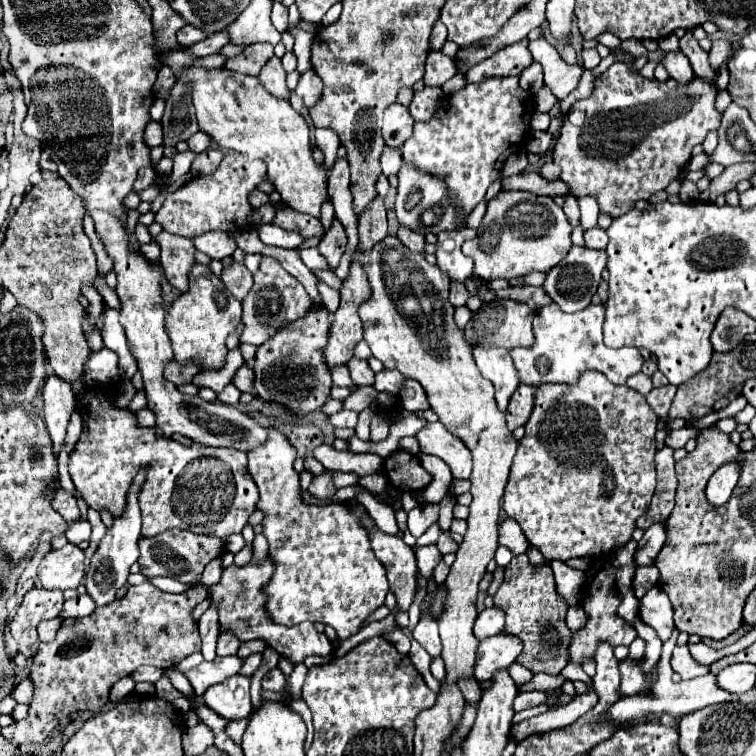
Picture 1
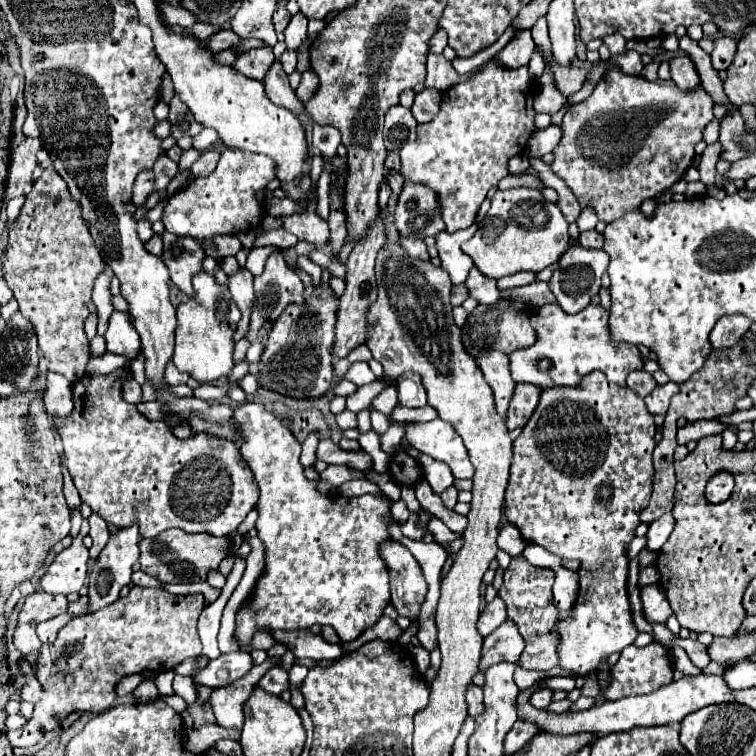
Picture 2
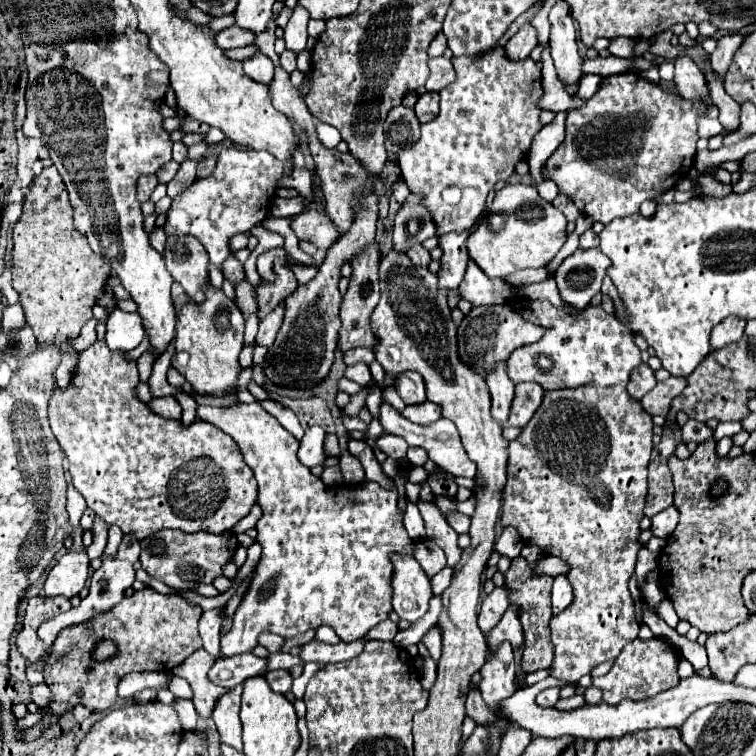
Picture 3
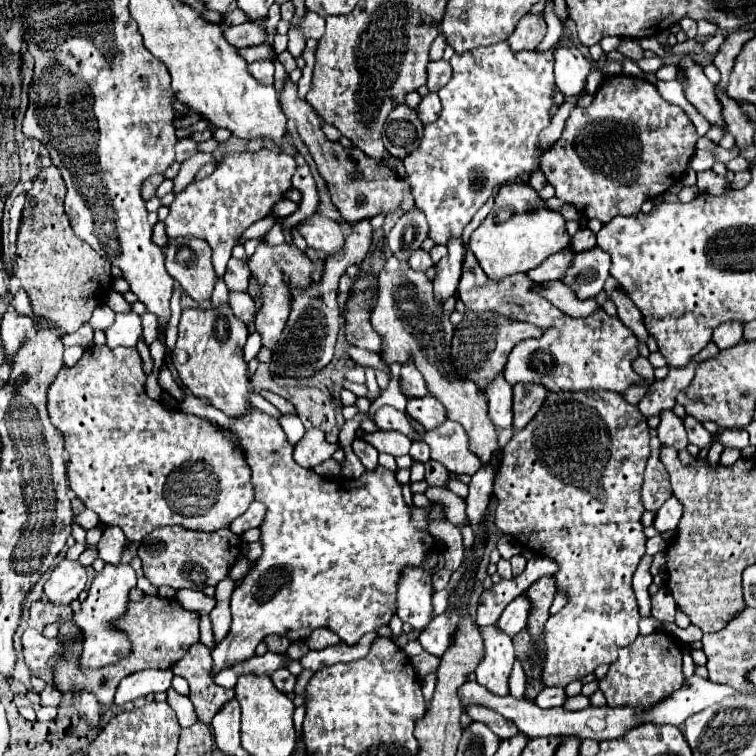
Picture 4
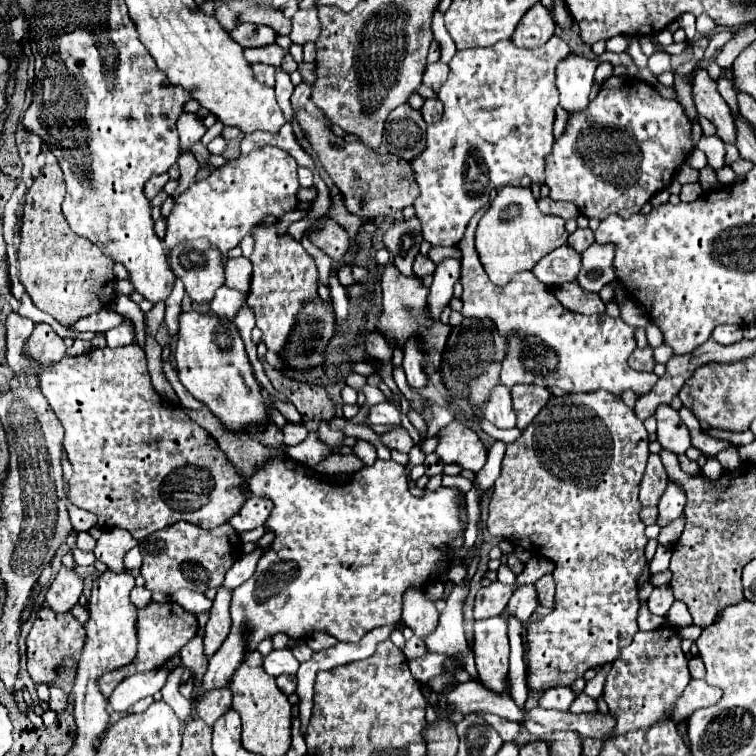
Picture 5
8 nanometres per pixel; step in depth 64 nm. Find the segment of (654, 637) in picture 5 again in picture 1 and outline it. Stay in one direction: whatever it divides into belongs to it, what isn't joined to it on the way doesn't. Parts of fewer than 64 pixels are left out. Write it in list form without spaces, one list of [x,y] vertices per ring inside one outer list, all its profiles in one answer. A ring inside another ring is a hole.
[[[630,658],[620,662],[620,674],[622,674],[622,684],[620,684],[620,694],[622,696],[634,696],[640,694],[650,686],[650,682],[644,678],[640,664],[632,664]]]

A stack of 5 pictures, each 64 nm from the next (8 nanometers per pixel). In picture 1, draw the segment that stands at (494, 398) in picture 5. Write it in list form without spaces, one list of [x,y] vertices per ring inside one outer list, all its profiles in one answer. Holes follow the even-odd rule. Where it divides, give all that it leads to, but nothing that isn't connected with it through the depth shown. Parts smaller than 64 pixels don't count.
[[[472,348],[472,356],[482,376],[488,378],[496,388],[496,402],[502,412],[506,412],[508,400],[518,388],[518,372],[514,372],[514,362],[506,348]]]

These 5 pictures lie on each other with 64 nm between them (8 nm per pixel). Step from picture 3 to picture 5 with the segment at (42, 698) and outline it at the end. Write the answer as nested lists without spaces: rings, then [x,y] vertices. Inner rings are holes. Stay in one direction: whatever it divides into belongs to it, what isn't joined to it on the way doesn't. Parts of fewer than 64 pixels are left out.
[[[50,686],[50,700],[48,700],[48,706],[50,706],[52,710],[56,710],[56,712],[62,712],[62,710],[66,710],[66,704],[68,704],[66,694],[64,694],[60,688]]]

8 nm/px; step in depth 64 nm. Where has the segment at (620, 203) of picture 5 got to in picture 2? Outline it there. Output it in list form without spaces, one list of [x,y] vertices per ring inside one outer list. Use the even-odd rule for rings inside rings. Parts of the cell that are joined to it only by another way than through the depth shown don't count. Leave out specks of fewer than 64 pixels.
[[[620,68],[608,70],[592,96],[574,104],[562,122],[562,140],[554,148],[552,172],[566,182],[580,206],[592,204],[604,222],[612,222],[636,210],[642,200],[654,198],[678,182],[694,160],[694,146],[702,140],[704,128],[714,120],[714,100],[702,86],[682,92],[672,80],[648,82],[642,76],[628,76]]]

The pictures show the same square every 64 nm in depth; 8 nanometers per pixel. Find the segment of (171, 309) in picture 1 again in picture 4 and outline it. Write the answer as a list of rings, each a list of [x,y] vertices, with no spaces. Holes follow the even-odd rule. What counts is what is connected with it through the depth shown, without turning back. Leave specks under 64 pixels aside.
[[[228,304],[210,306],[208,310],[204,308],[182,310],[176,350],[186,350],[188,362],[178,364],[176,358],[172,358],[172,364],[182,380],[182,386],[186,386],[194,396],[204,398],[208,404],[212,404],[214,408],[222,410],[226,416],[232,418],[246,414],[246,410],[250,408],[248,394],[252,392],[252,388],[246,376],[246,362],[242,358],[246,338],[248,338],[246,324],[234,316]]]

